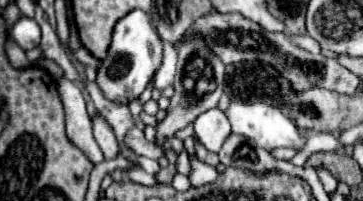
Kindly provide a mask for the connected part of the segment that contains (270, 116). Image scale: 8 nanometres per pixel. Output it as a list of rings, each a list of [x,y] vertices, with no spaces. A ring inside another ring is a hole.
[[[232,102],[230,108],[226,110],[226,116],[232,124],[232,132],[254,140],[264,150],[274,150],[274,148],[304,150],[306,146],[306,134],[298,130],[280,112],[280,108],[272,104]]]

